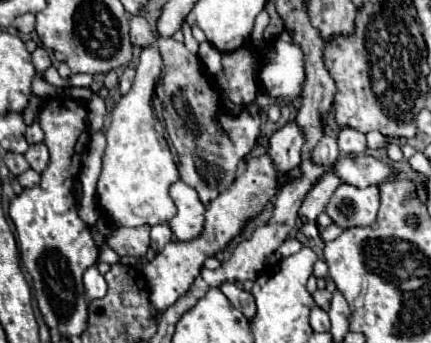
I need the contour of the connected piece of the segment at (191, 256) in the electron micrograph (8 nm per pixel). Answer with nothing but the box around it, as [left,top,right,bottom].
[144,139,298,317]

